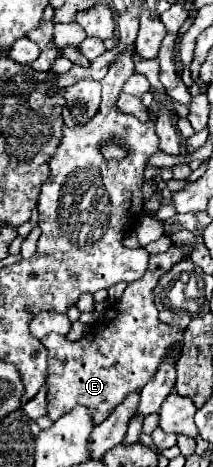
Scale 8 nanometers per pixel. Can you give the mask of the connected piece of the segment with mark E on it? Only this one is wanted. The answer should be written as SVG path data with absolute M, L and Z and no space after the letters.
M175 243L169 251L151 255L145 275L127 285L121 299L103 313L103 325L93 325L83 339L69 341L57 333L49 333L41 339L41 345L49 353L47 417L51 421L57 421L75 405L83 405L89 409L93 425L103 423L129 393L141 391L143 385L153 379L159 365L167 359L167 353L181 351L183 329L159 321L153 289L175 263L189 257L187 249L187 243Z

